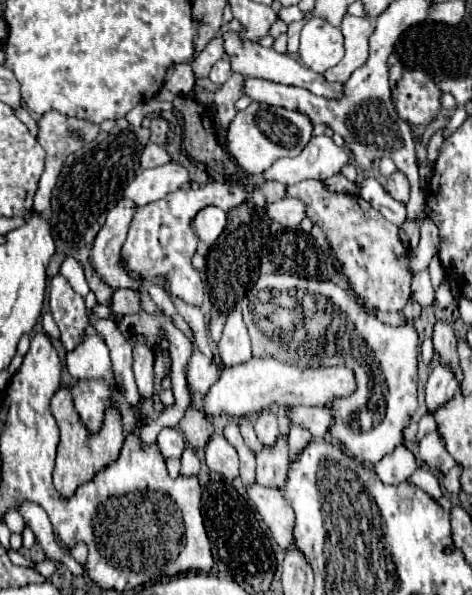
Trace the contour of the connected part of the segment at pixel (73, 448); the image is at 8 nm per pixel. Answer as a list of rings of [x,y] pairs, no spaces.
[[[62,386],[56,390],[56,394],[52,398],[52,414],[60,426],[60,446],[58,446],[58,454],[56,454],[54,486],[62,498],[68,498],[76,492],[76,486],[80,486],[80,482],[90,482],[104,466],[112,464],[118,458],[120,446],[124,442],[122,416],[114,406],[110,406],[104,410],[104,420],[102,420],[100,430],[88,432],[88,428],[82,424],[78,412],[74,408],[70,386]]]

